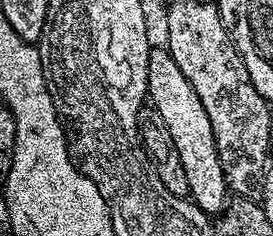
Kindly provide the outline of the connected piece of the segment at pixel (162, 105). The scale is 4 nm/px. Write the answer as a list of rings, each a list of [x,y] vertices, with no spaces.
[[[166,49],[149,50],[148,53],[148,97],[151,110],[156,112],[160,124],[166,129],[172,147],[182,160],[186,172],[188,195],[209,217],[219,216],[230,202],[228,182],[222,173],[222,161],[218,161],[218,147],[214,145],[214,129],[198,93],[186,81],[182,69],[174,65],[174,57]]]

